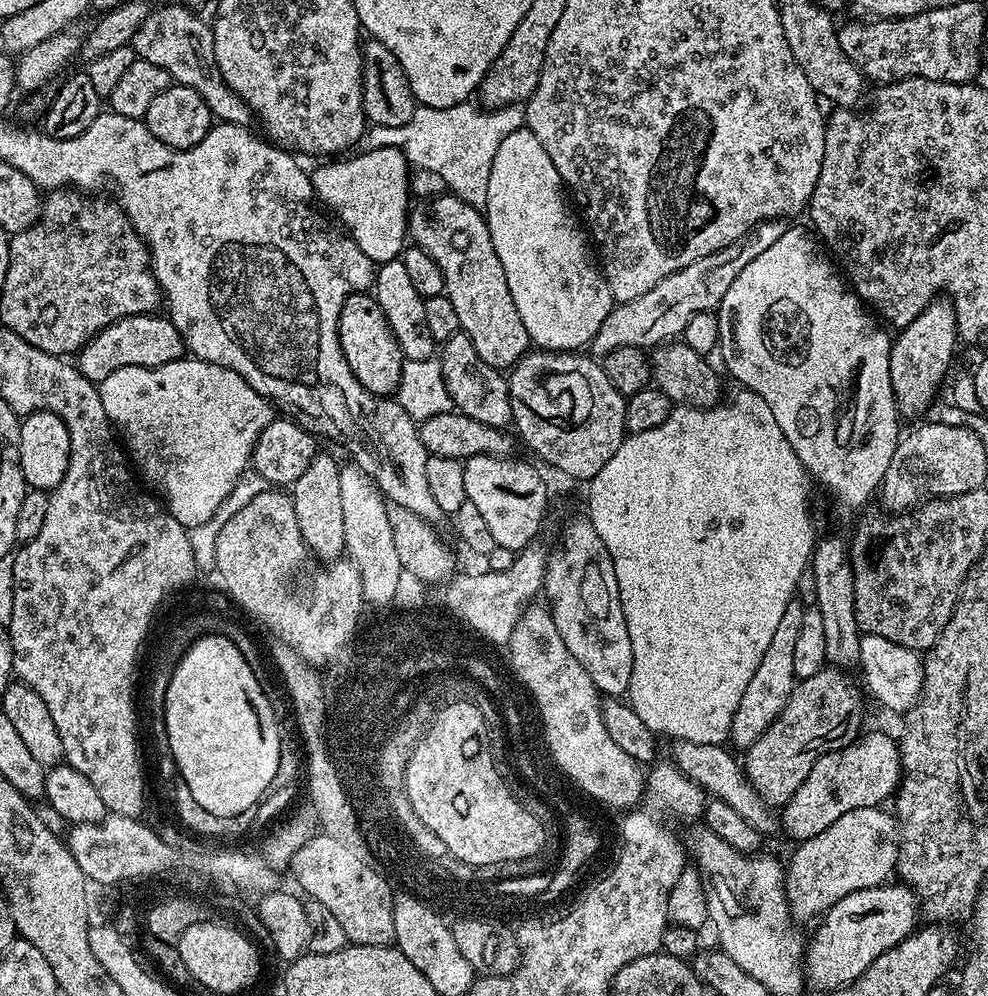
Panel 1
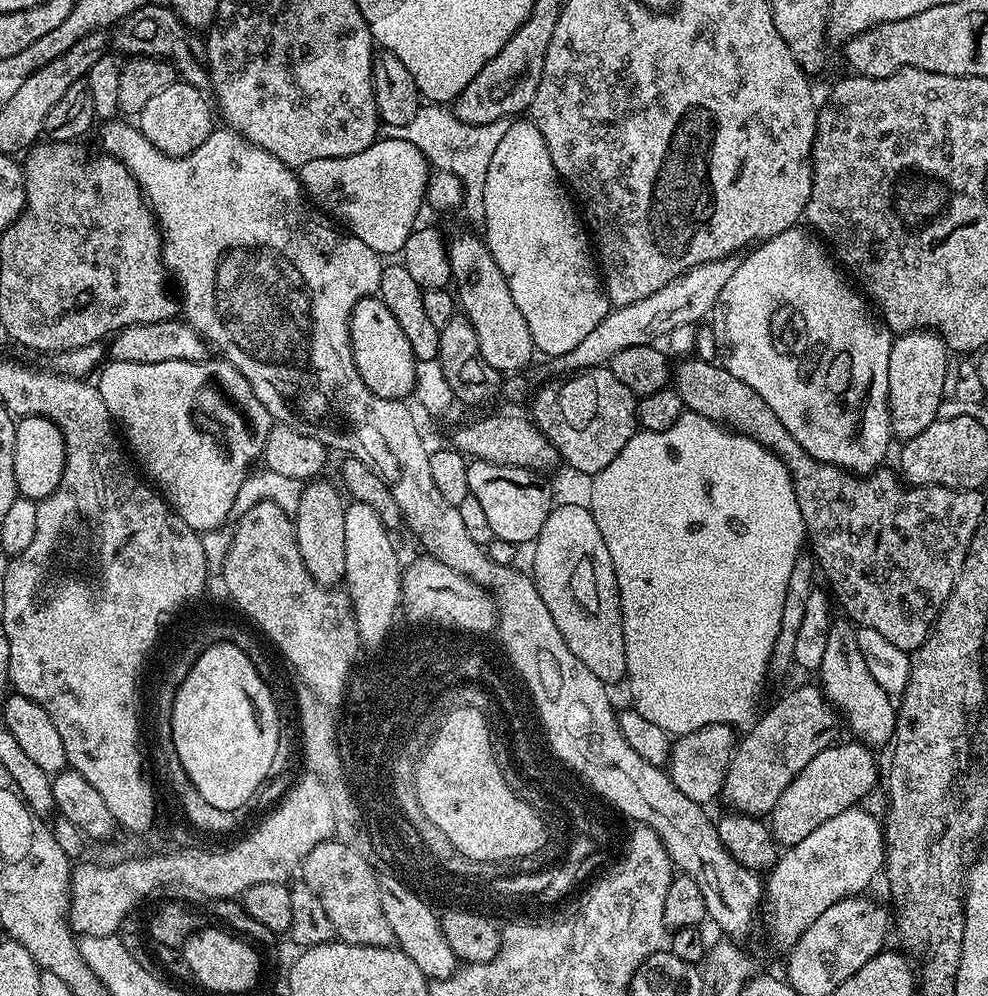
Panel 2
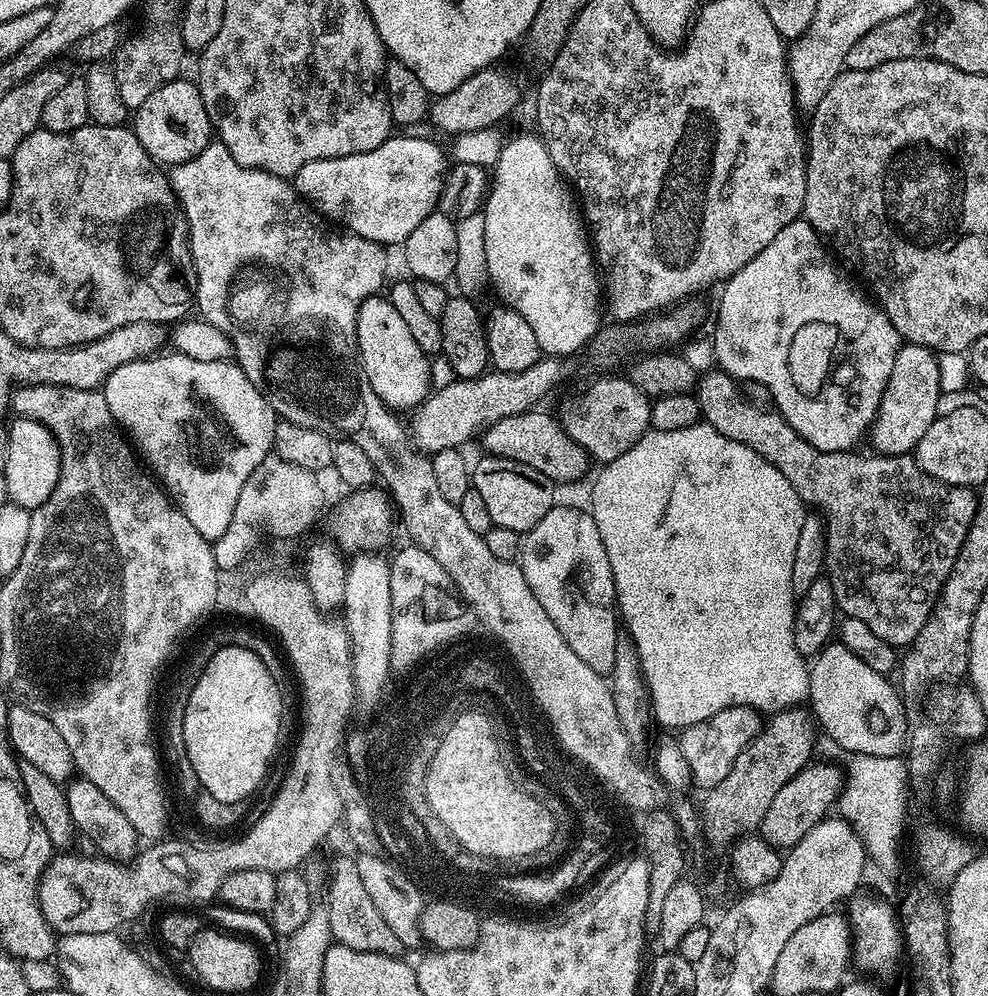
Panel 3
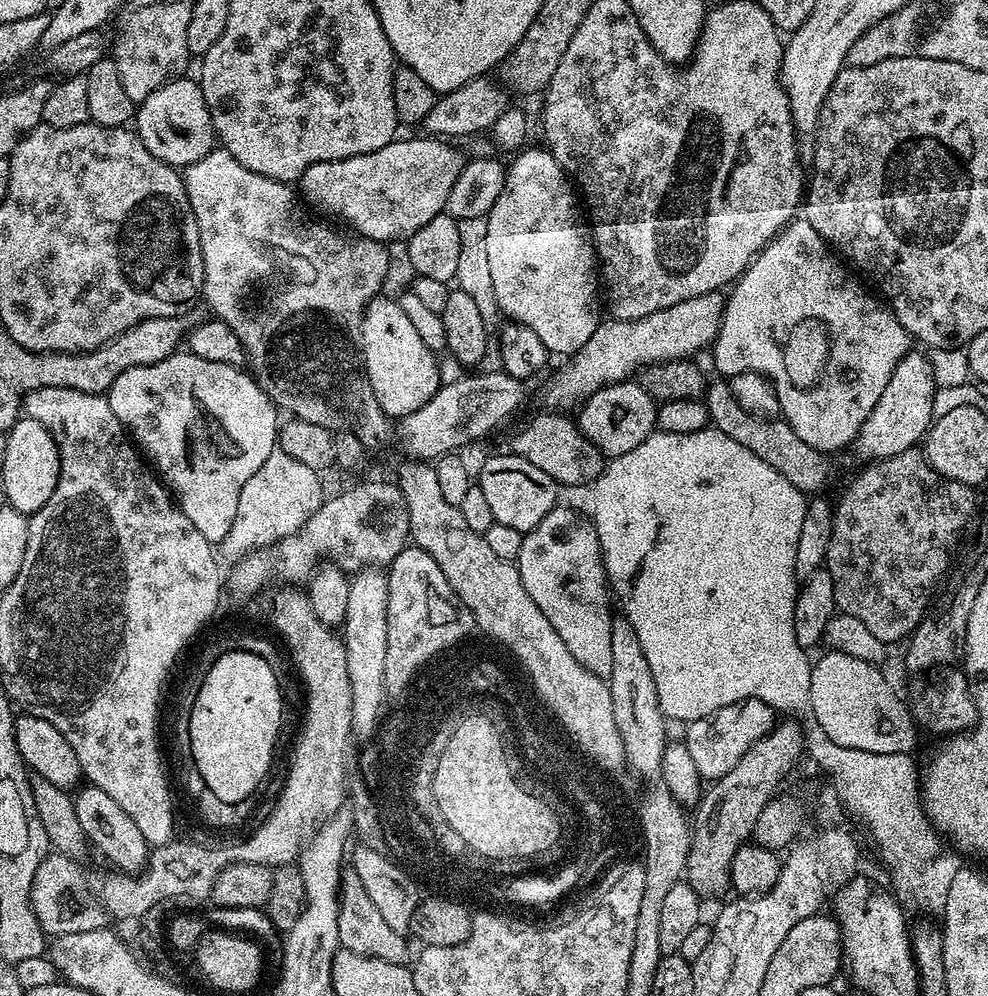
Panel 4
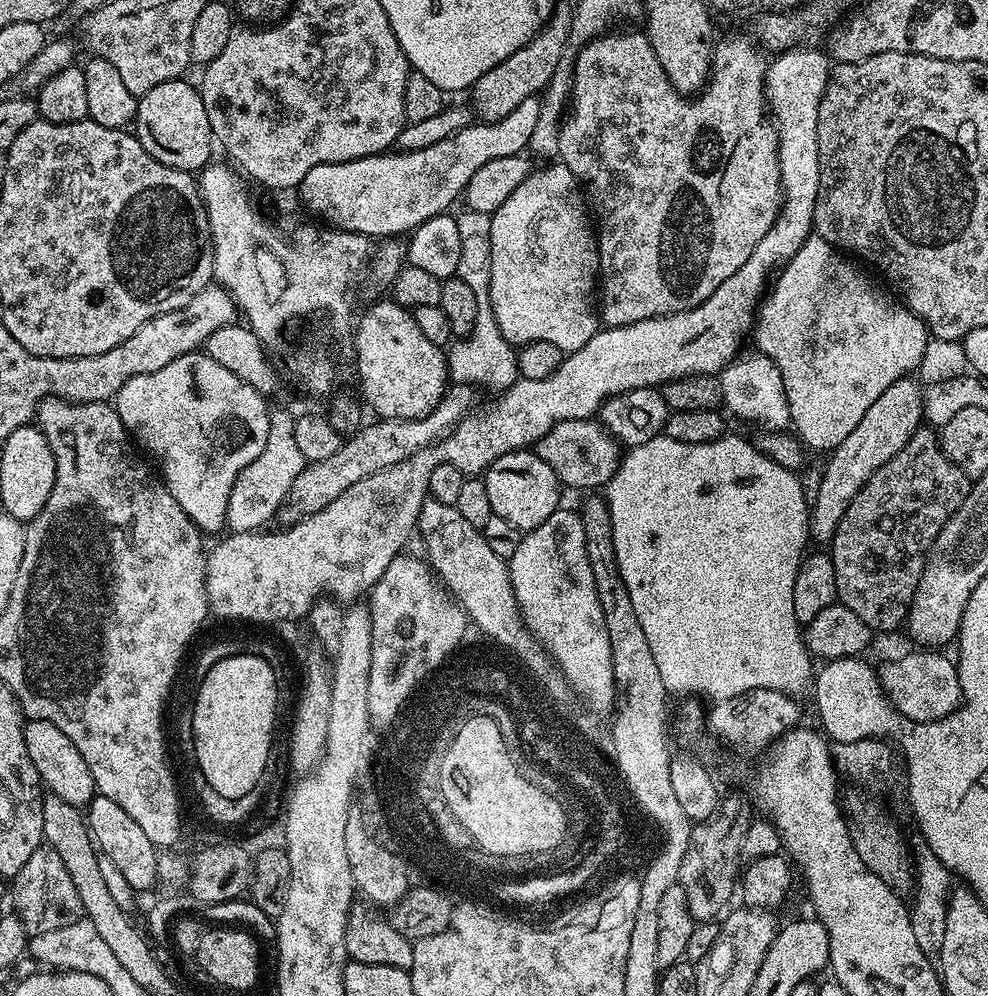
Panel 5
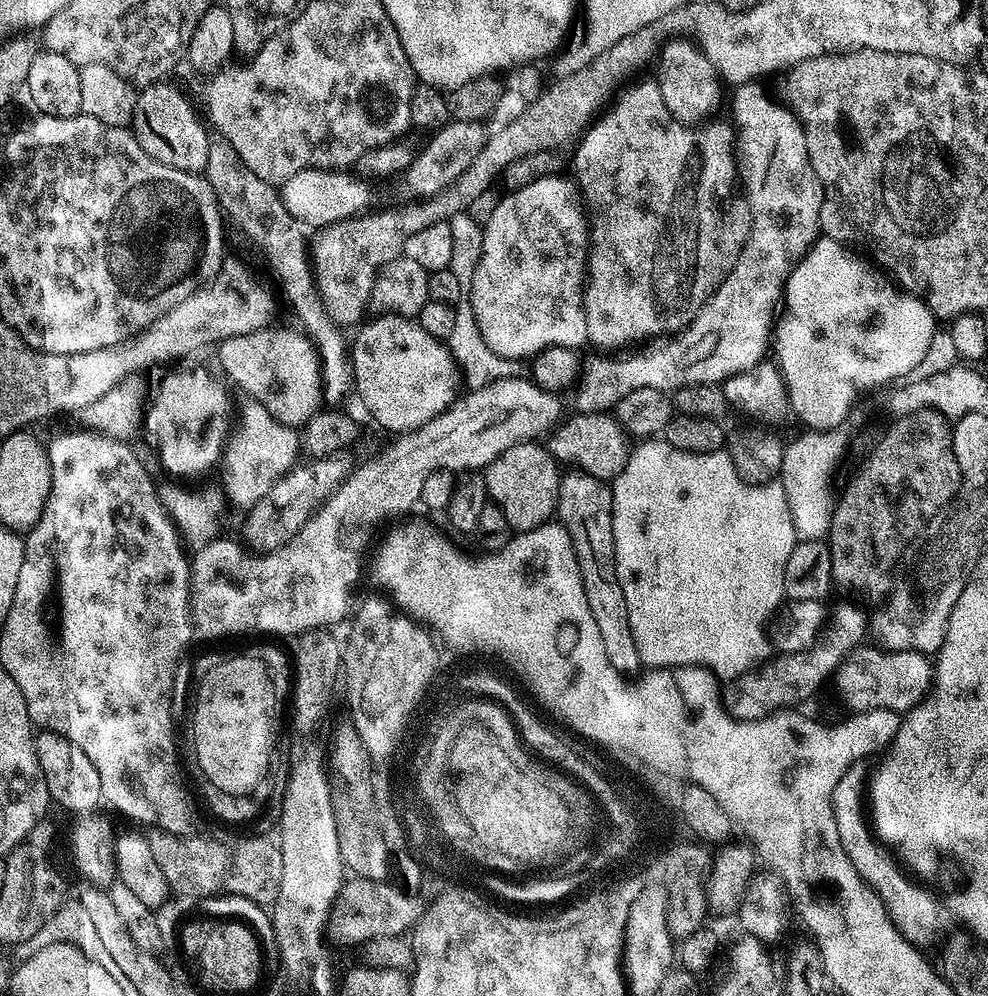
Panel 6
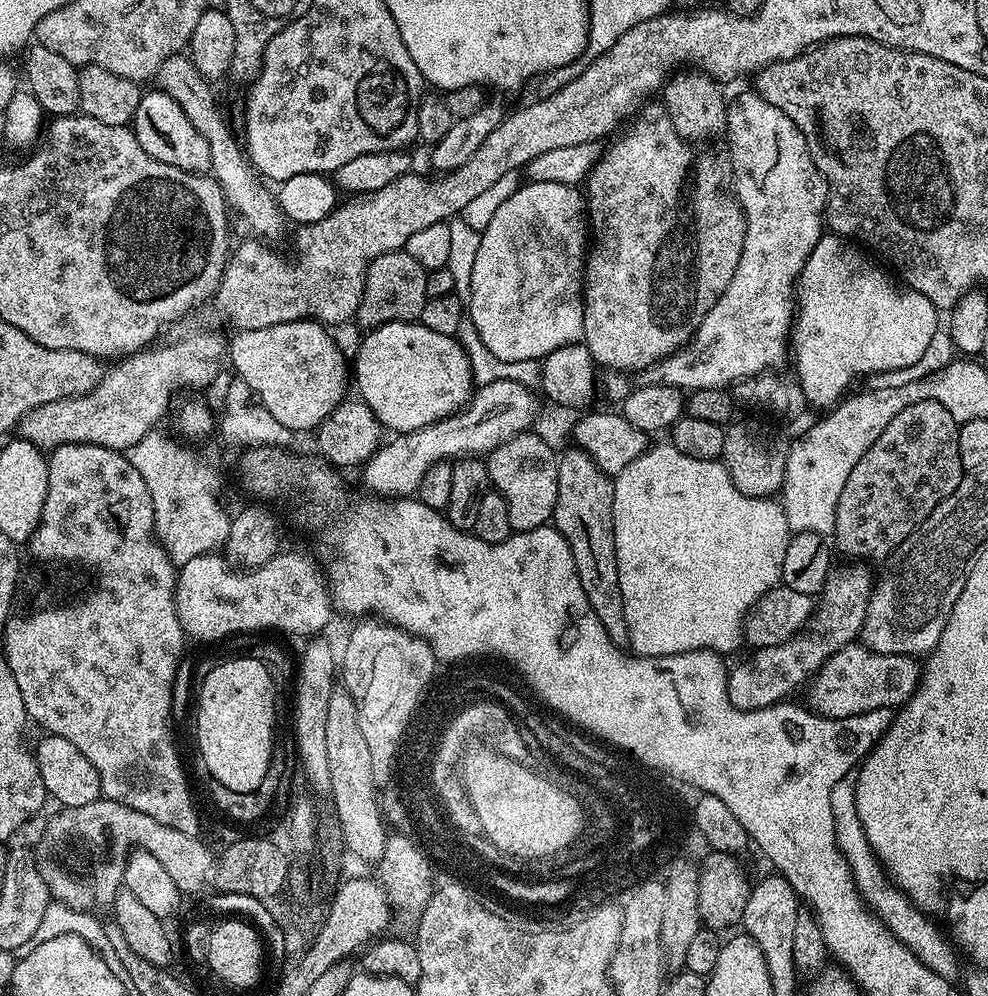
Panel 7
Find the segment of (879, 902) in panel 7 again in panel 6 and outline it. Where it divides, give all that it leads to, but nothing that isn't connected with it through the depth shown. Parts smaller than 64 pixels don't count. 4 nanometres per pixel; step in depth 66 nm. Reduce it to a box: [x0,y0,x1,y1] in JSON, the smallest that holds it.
[832,760,958,948]

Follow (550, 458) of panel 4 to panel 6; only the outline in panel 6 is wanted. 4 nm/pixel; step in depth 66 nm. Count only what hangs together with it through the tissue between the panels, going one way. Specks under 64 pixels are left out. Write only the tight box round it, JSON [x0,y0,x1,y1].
[546,412,630,482]

